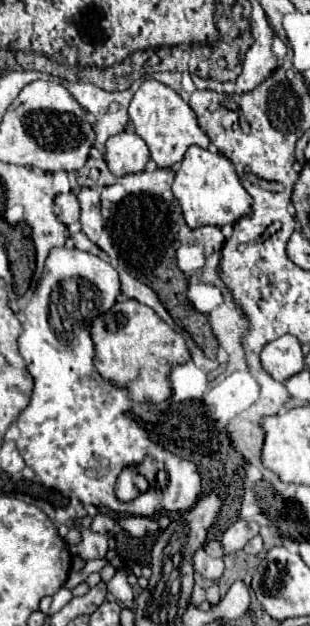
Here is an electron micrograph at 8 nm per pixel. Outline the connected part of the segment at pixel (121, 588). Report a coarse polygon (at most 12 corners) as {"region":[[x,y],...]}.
{"region":[[117,570],[107,582],[117,600],[133,606],[133,590],[127,584],[127,570]]}

